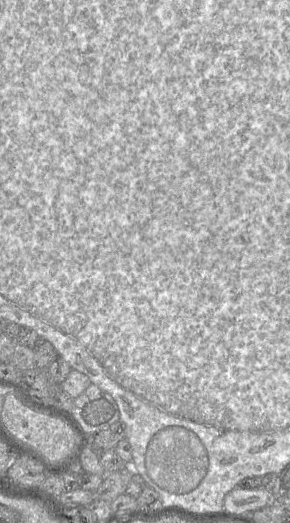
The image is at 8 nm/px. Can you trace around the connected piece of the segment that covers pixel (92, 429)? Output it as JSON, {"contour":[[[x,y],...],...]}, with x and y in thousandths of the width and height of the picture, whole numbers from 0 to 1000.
{"contour":[[[317,732],[255,761],[241,792],[310,836],[414,805],[407,778],[386,757]]]}

